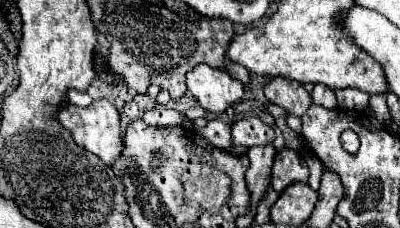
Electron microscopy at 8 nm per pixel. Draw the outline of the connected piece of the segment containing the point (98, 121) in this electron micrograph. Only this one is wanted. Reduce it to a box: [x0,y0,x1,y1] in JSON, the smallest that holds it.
[57,99,123,165]

